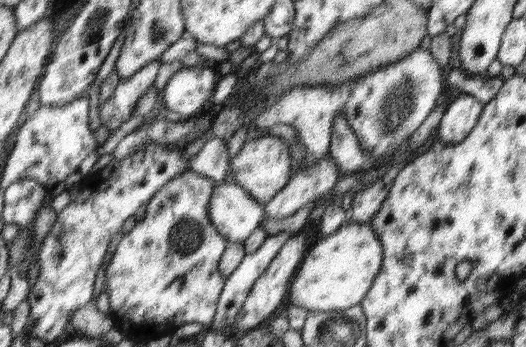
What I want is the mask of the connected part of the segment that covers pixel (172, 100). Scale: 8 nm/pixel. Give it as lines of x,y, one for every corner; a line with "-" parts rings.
200,64
178,70
163,89
166,107
170,111
180,113
182,120
196,115
198,109
215,92
214,85
219,75
216,75
214,70
202,68

